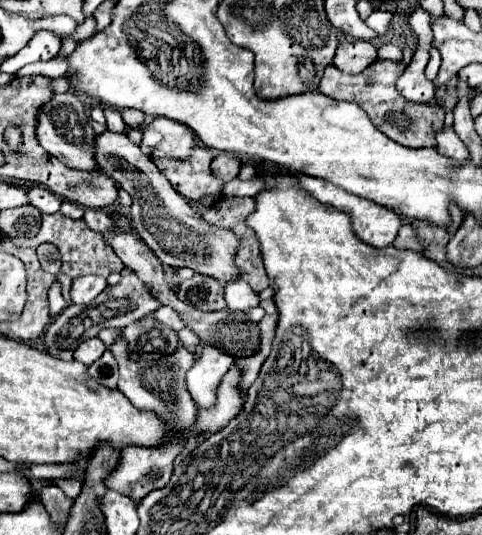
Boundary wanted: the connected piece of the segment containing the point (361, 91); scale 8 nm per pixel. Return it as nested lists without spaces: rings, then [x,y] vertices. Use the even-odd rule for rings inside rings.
[[[375,60],[371,66],[367,66],[359,74],[345,74],[337,66],[327,66],[325,74],[321,78],[319,92],[325,96],[331,96],[335,100],[345,100],[345,102],[355,102],[359,104],[385,136],[395,140],[401,146],[411,146],[411,148],[423,148],[423,146],[437,146],[433,138],[433,122],[441,122],[445,116],[445,110],[441,106],[431,106],[429,102],[411,102],[403,98],[395,82],[403,74],[405,62],[393,62],[393,60]]]

